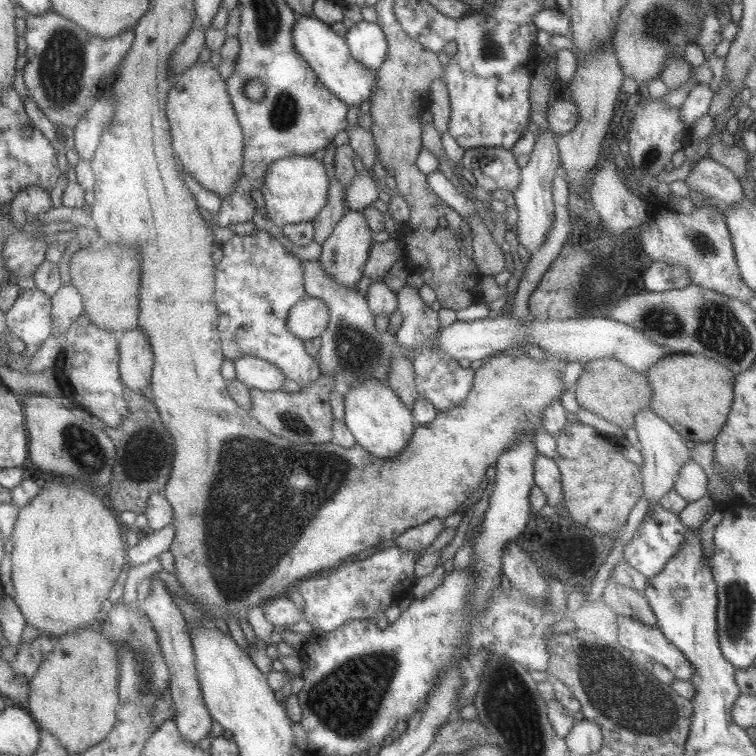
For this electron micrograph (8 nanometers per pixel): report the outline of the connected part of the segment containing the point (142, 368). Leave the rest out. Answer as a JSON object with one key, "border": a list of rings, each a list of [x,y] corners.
{"border":[[[138,327],[124,331],[117,341],[120,381],[131,392],[142,392],[150,386],[153,366],[149,341]]]}

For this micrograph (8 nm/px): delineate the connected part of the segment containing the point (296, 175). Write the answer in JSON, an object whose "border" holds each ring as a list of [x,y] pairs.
{"border":[[[294,155],[281,158],[267,168],[260,191],[265,201],[263,212],[271,224],[282,228],[286,224],[309,222],[327,202],[327,174],[322,162],[317,162],[312,156]]]}

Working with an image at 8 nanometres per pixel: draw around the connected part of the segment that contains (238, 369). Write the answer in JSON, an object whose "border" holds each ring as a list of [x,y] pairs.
{"border":[[[242,356],[233,359],[232,363],[236,379],[247,388],[281,390],[284,374],[274,364],[254,356]]]}

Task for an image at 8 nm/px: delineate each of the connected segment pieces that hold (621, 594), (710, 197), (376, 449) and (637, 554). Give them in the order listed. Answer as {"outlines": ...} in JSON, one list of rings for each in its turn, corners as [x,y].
{"outlines":[[[[607,579],[607,584],[599,597],[615,614],[637,620],[651,628],[657,628],[657,622],[645,595],[628,586],[617,586]]],[[[706,156],[691,166],[689,176],[684,180],[689,190],[705,196],[705,203],[733,206],[749,196],[748,188],[727,168]]],[[[365,380],[347,389],[344,394],[344,424],[354,436],[356,444],[377,458],[397,456],[412,438],[412,413],[384,382]]],[[[656,504],[651,510],[650,516],[643,519],[640,529],[635,531],[633,538],[622,548],[623,558],[646,578],[656,575],[663,568],[666,560],[679,550],[684,534],[689,530],[681,525],[677,514],[661,508],[661,505]]]]}

